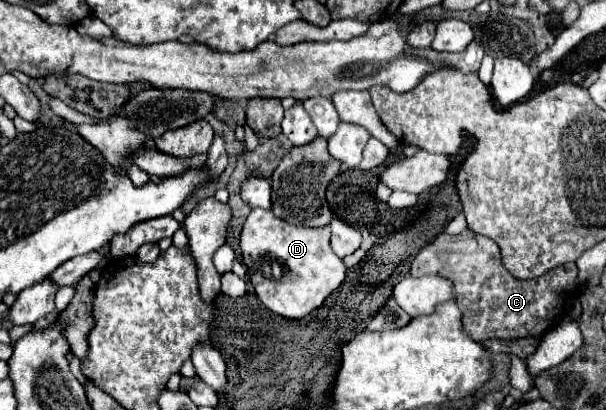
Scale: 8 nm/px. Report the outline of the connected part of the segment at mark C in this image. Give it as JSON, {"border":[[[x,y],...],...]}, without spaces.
{"border":[[[464,230],[462,234],[438,234],[434,242],[424,246],[410,266],[412,276],[440,274],[450,278],[456,288],[456,300],[462,310],[462,326],[464,332],[476,342],[488,338],[540,338],[558,316],[572,302],[574,280],[578,268],[574,262],[558,266],[556,270],[548,270],[548,274],[536,280],[518,280],[504,270],[500,248],[486,236],[480,236],[472,230]]]}

